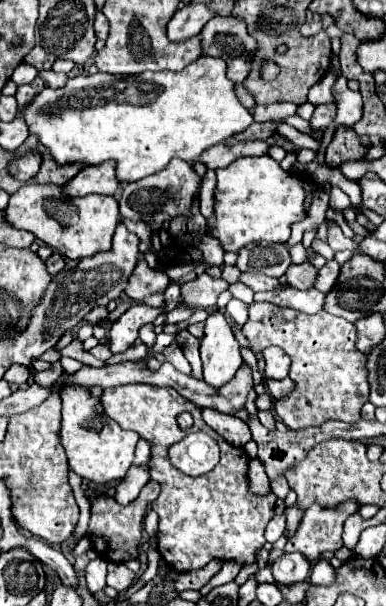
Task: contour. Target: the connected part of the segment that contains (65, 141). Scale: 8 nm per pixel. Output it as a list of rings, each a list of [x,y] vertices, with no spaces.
[[[199,57],[183,71],[141,73],[137,81],[153,85],[155,97],[145,105],[107,103],[101,107],[85,107],[83,111],[69,111],[65,107],[59,115],[53,113],[53,107],[63,95],[73,95],[79,89],[87,89],[87,85],[111,85],[115,79],[115,75],[105,73],[79,73],[61,89],[45,85],[43,91],[19,109],[19,115],[29,127],[29,135],[35,135],[45,145],[55,163],[99,165],[111,159],[117,163],[117,179],[121,183],[133,183],[165,169],[173,157],[193,163],[207,147],[229,139],[255,121],[237,101],[233,83],[225,75],[225,61],[217,57]]]

